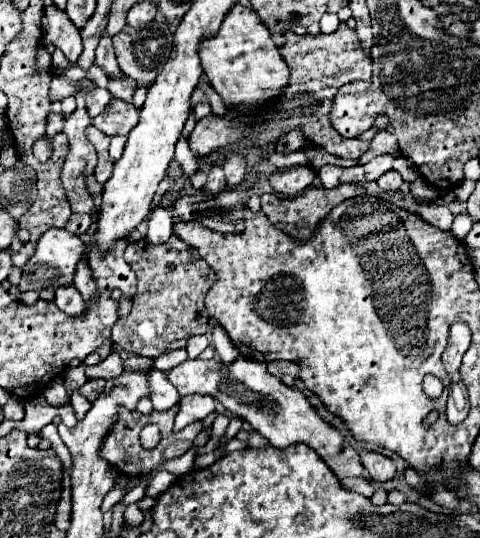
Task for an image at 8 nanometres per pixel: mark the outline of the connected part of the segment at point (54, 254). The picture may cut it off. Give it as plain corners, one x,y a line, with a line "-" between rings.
49,228
45,234
41,234
39,242
35,244
35,254
27,260
21,272
21,282
19,290
43,290
43,288
57,288
57,286
67,286
73,284
73,272
77,260
85,254
85,244
79,240
79,236
69,234
63,228

